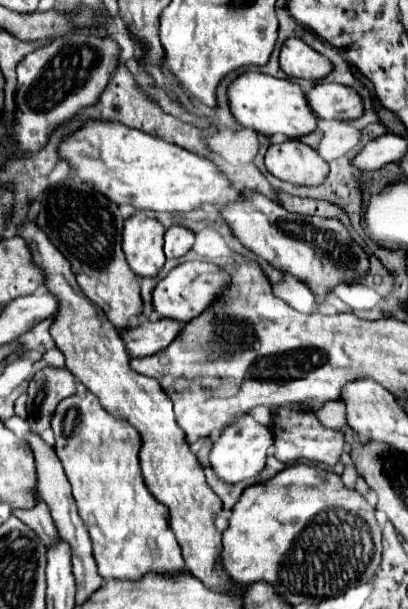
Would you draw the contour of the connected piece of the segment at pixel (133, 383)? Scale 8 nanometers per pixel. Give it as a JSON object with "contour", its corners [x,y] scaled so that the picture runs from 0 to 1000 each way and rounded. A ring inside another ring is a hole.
{"contour":[[[61,366],[47,386],[71,399],[81,412],[81,429],[115,452],[115,475],[145,491],[145,514],[125,534],[125,550],[135,567],[159,583],[164,606],[248,658],[252,672],[292,688],[311,691],[346,714],[346,773],[370,813],[414,833],[414,865],[424,869],[434,892],[444,898],[453,934],[498,954],[502,964],[532,970],[566,970],[566,954],[537,931],[542,908],[542,875],[556,869],[556,852],[547,849],[542,819],[522,810],[502,790],[502,777],[483,750],[468,744],[453,711],[429,695],[419,655],[370,619],[336,612],[316,599],[316,583],[301,557],[292,553],[282,534],[257,521],[238,498],[223,498],[213,484],[194,475],[169,429],[130,406],[130,399],[96,379],[86,366]]]}

